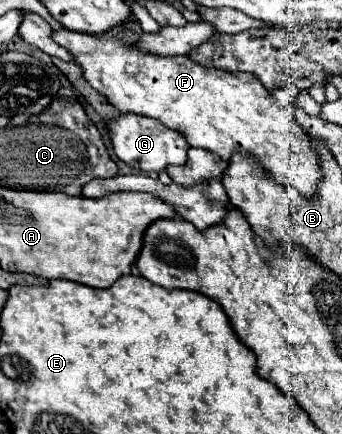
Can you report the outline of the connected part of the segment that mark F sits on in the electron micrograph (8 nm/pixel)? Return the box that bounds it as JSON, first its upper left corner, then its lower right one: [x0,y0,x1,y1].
[52,28,322,198]

